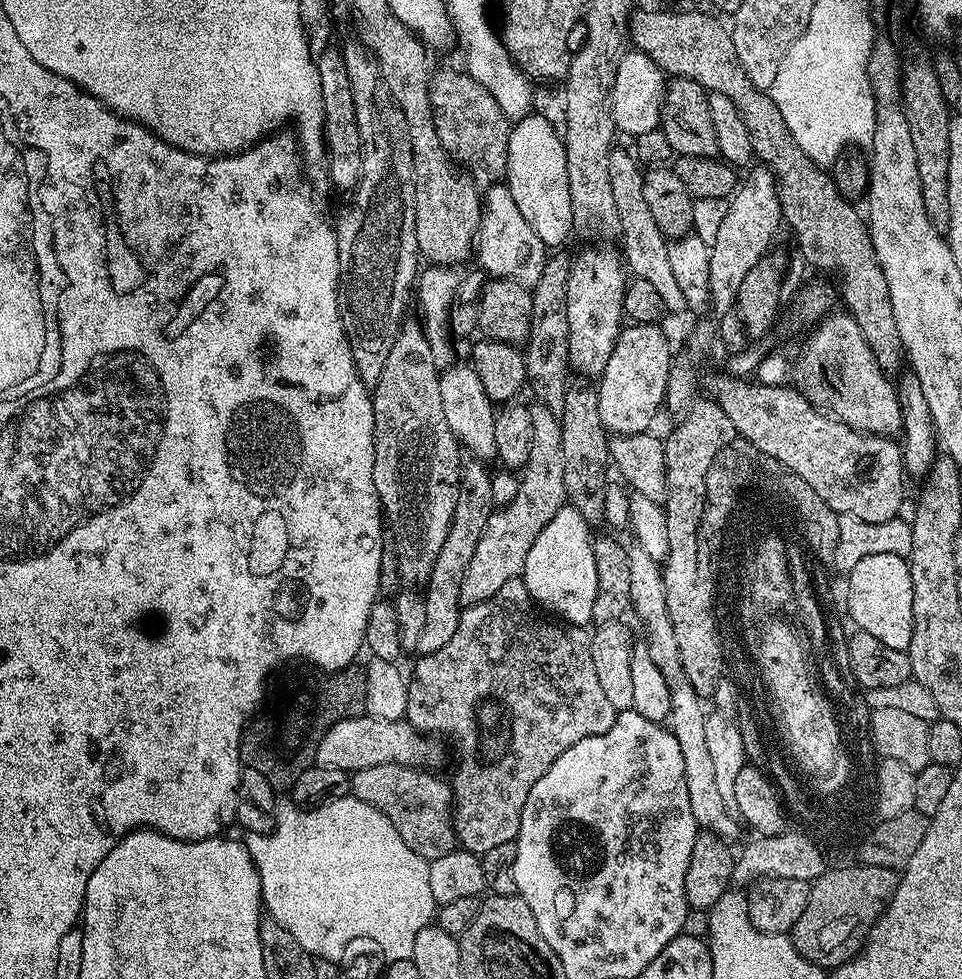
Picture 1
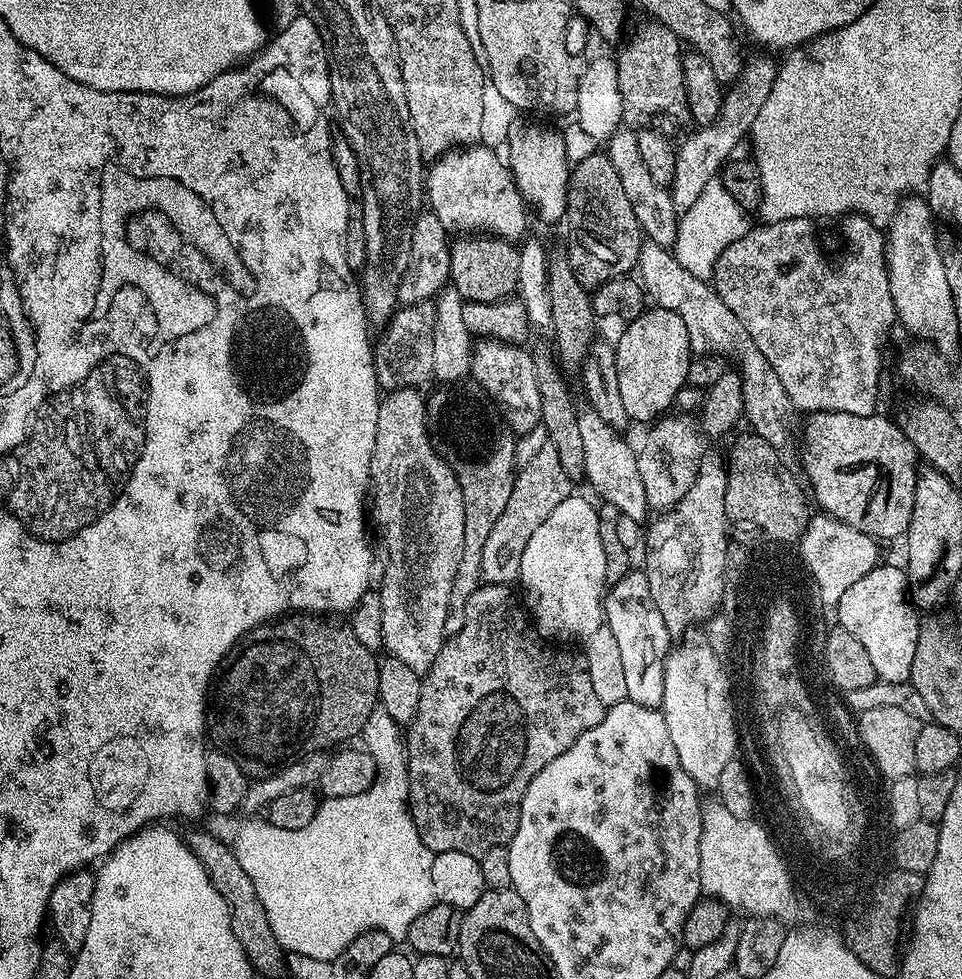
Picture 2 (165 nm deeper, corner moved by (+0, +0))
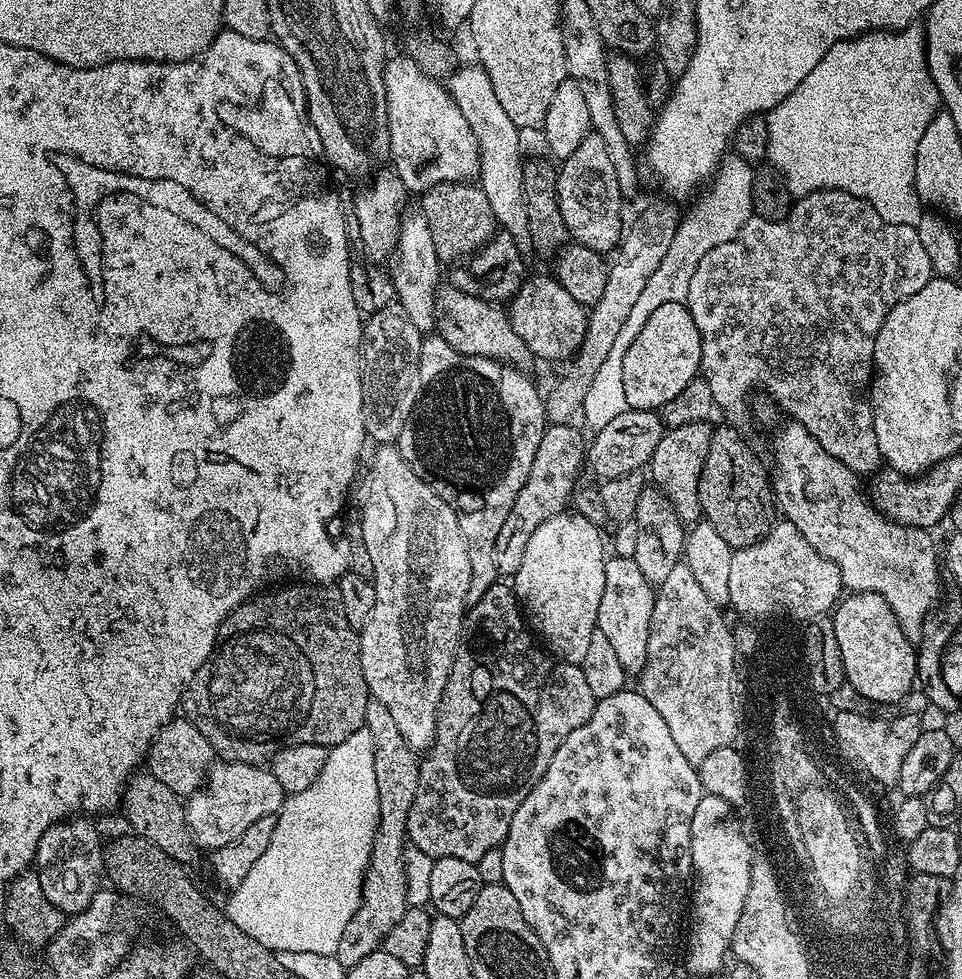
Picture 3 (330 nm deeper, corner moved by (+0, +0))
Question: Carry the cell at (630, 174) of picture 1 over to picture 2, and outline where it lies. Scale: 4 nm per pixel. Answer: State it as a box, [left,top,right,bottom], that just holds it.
[635,243,792,450]

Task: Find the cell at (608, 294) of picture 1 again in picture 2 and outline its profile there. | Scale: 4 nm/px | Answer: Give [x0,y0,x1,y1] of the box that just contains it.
[566,151,642,290]

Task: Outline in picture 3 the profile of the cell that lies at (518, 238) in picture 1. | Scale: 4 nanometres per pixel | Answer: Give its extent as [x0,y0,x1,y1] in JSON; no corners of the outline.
[384,54,480,194]

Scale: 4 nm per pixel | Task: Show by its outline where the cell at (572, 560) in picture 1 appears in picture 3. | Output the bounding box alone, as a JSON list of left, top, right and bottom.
[514,510,606,665]

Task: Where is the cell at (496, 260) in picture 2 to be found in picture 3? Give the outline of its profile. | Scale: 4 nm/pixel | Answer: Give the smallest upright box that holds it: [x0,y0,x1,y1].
[419,183,498,262]

